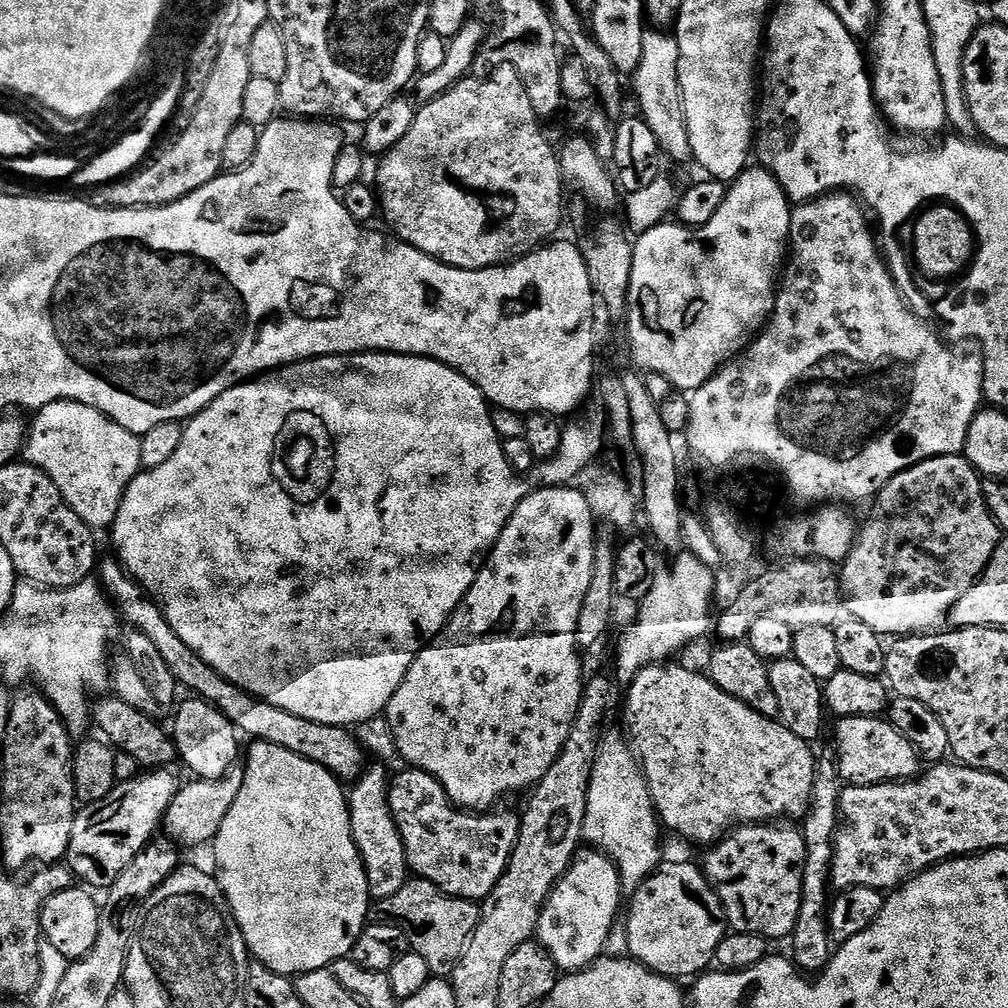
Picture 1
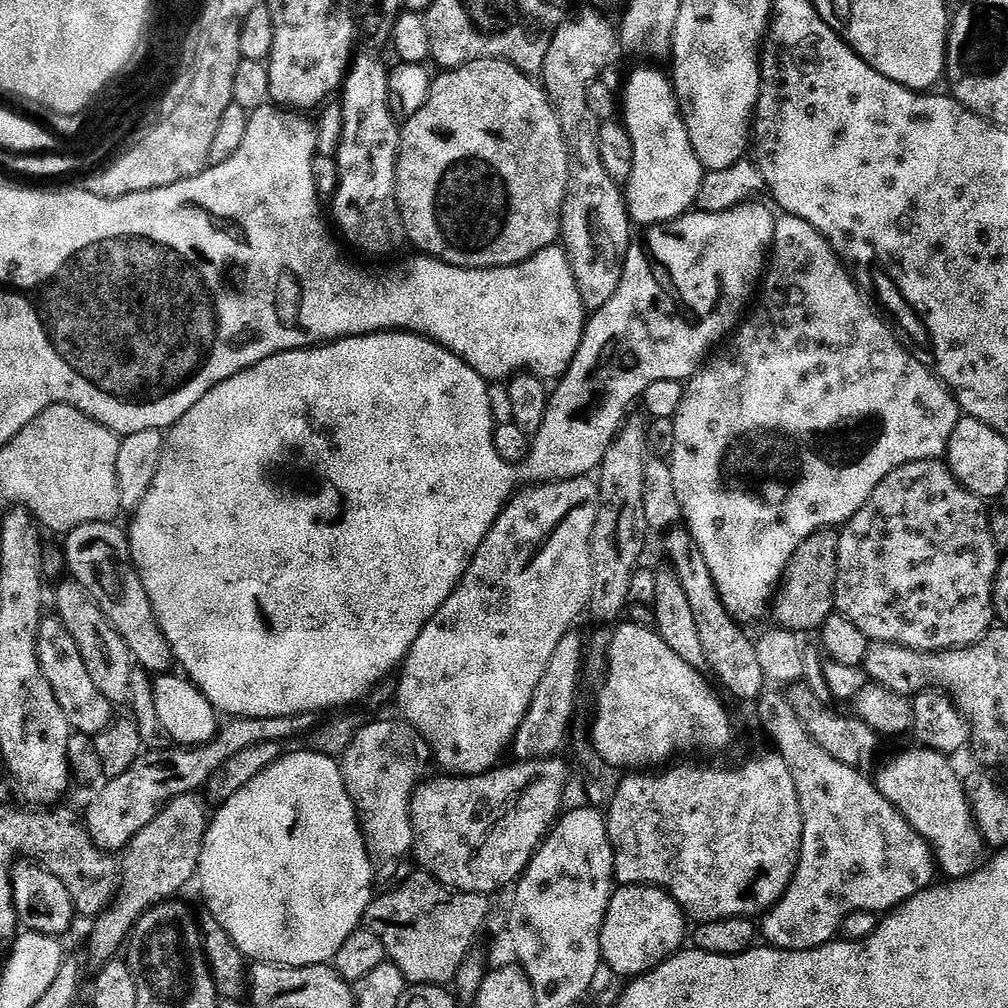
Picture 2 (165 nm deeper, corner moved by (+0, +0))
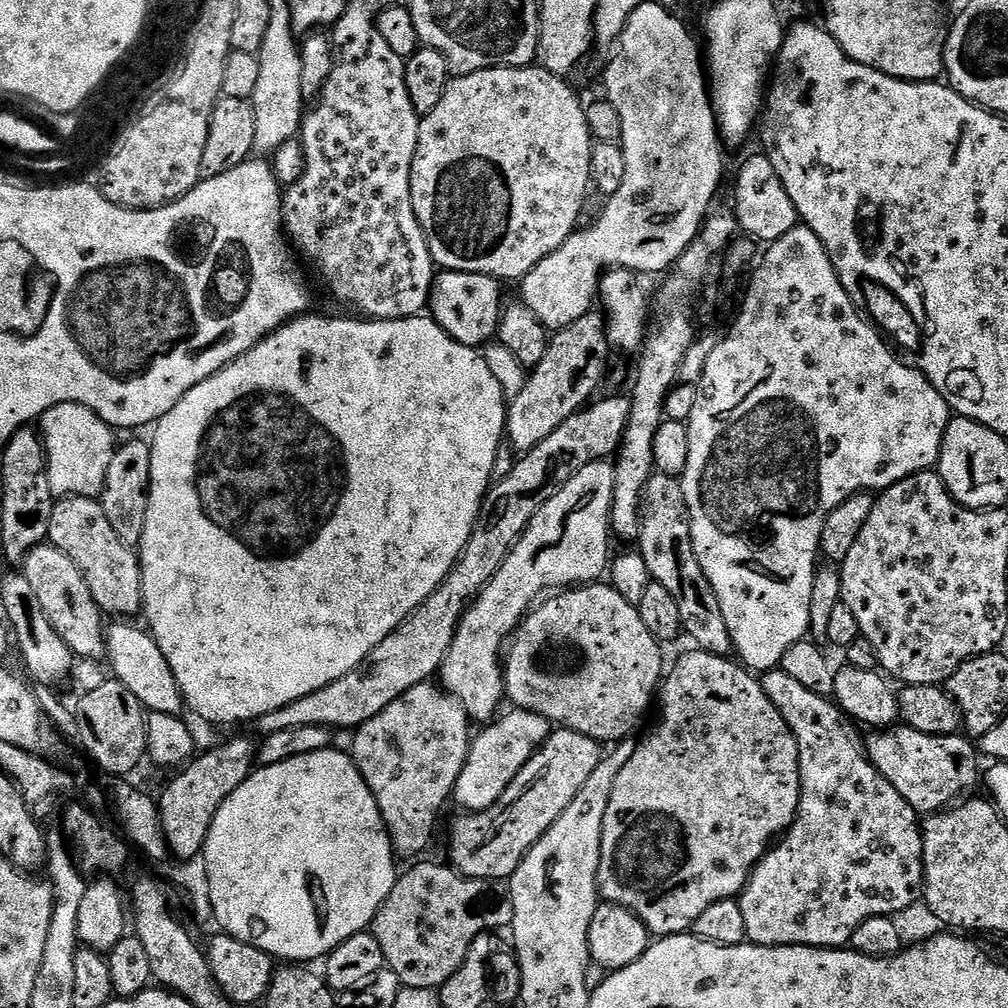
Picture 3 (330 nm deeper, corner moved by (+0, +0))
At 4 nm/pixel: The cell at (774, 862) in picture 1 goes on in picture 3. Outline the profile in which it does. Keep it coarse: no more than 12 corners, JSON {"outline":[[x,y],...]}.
{"outline":[[682,653],[602,818],[599,899],[656,938],[796,821],[798,742]]}

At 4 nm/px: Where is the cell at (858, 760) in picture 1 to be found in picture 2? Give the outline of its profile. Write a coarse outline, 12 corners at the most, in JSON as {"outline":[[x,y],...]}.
{"outline":[[923,746],[876,789],[932,845],[939,871],[981,867],[984,836],[949,757]]}

